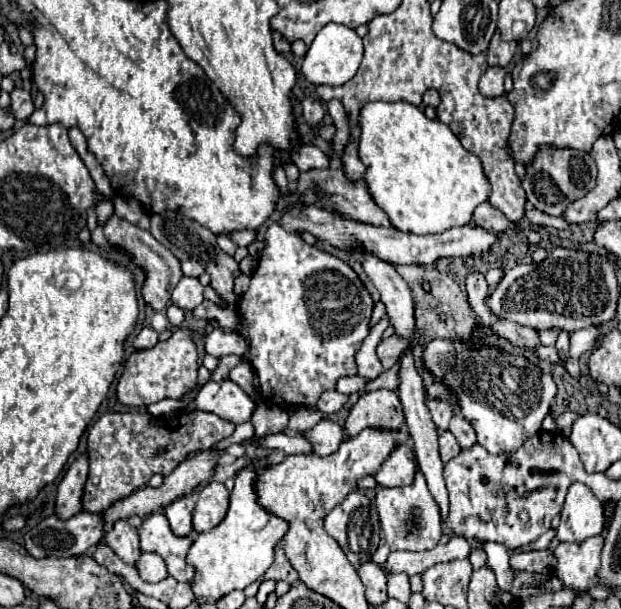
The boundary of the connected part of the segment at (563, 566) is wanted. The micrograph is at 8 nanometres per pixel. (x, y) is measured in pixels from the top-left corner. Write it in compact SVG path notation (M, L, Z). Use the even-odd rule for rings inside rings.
M601 535L586 539L581 544L563 542L557 546L557 566L555 576L559 576L567 588L587 590L597 586L597 570L599 570L599 556L604 546Z

